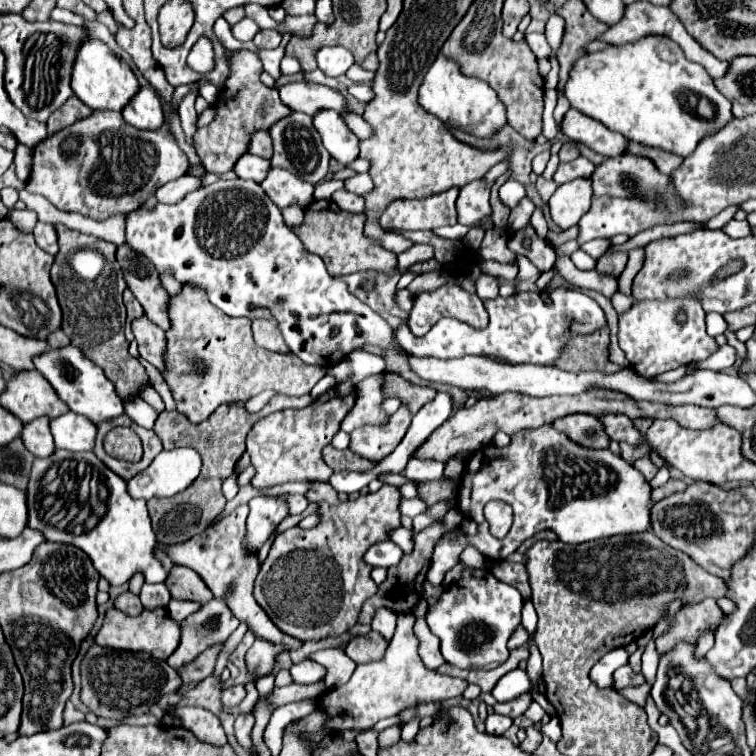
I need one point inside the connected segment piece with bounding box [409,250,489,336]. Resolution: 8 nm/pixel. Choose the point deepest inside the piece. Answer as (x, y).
(451, 300)

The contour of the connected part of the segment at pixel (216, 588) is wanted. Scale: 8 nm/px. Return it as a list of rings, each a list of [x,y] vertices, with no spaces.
[[[248,504],[237,506],[229,516],[225,516],[217,524],[209,526],[199,536],[193,536],[191,540],[183,542],[183,544],[173,544],[171,548],[161,546],[161,544],[157,544],[157,548],[167,552],[167,556],[175,564],[181,564],[181,566],[187,566],[187,568],[195,570],[203,578],[203,582],[209,586],[209,590],[213,592],[215,598],[225,596],[229,584],[233,582],[235,588],[233,588],[231,596],[227,598],[227,604],[229,604],[231,612],[239,620],[245,620],[249,624],[249,628],[255,632],[257,638],[271,640],[275,644],[285,644],[289,650],[299,649],[303,646],[303,642],[295,640],[293,636],[287,636],[287,634],[279,632],[279,628],[275,628],[275,624],[269,620],[265,610],[253,598],[253,582],[255,582],[255,576],[259,572],[259,564],[257,564],[257,556],[245,556],[245,550],[243,550],[243,536],[245,536],[247,514],[249,514]]]

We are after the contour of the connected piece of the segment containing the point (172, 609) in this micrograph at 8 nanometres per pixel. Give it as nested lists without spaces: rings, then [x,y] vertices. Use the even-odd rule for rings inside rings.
[[[171,598],[171,604],[169,604],[169,614],[171,618],[176,621],[176,619],[185,619],[187,616],[191,616],[193,612],[199,610],[199,602],[191,602],[191,600],[175,600]]]

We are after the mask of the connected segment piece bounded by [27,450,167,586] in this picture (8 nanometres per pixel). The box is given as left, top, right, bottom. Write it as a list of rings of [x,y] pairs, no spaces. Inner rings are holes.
[[[57,450],[53,456],[47,458],[35,458],[31,476],[29,476],[29,486],[27,486],[27,510],[29,510],[29,520],[27,526],[35,528],[37,532],[43,532],[43,536],[49,542],[67,542],[77,548],[81,548],[93,562],[93,566],[99,570],[103,578],[109,580],[113,586],[125,584],[135,572],[145,574],[145,582],[157,584],[167,578],[167,572],[163,570],[161,562],[153,556],[155,552],[155,534],[151,530],[151,520],[147,512],[147,502],[145,500],[133,500],[127,494],[127,482],[111,472],[103,462],[97,460],[93,452],[67,452],[67,450]],[[93,480],[93,502],[89,506],[89,512],[85,514],[83,508],[83,484]]]

